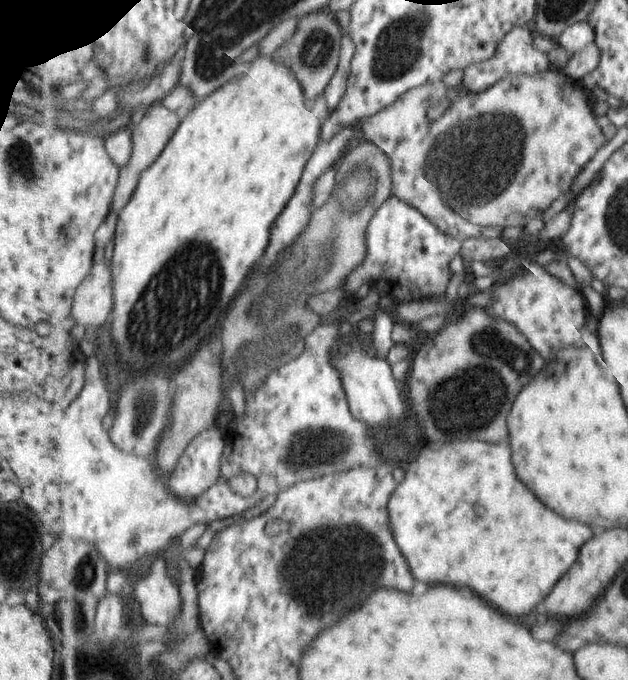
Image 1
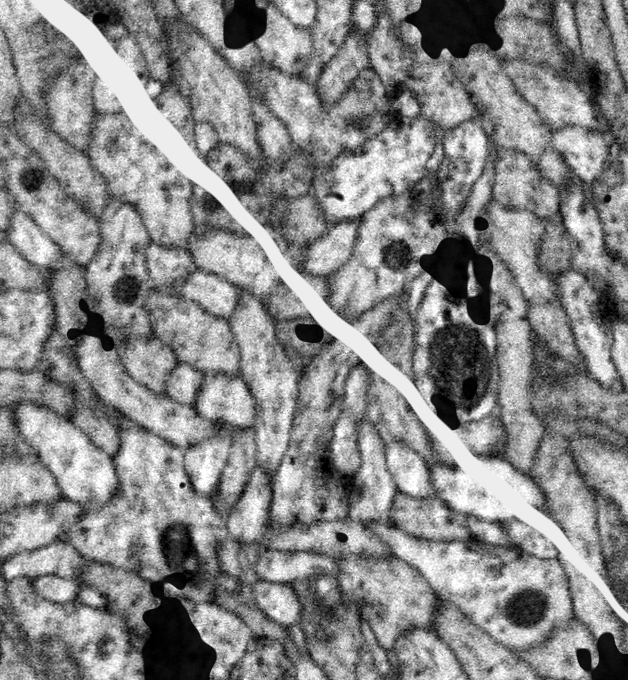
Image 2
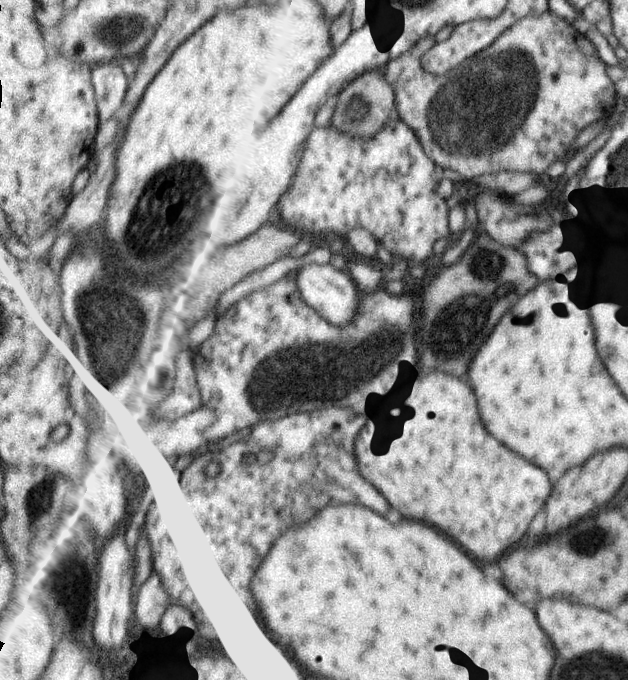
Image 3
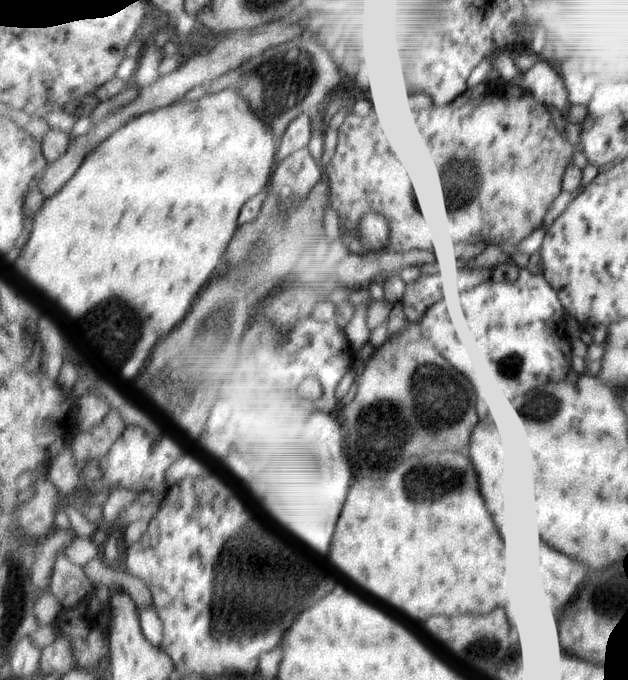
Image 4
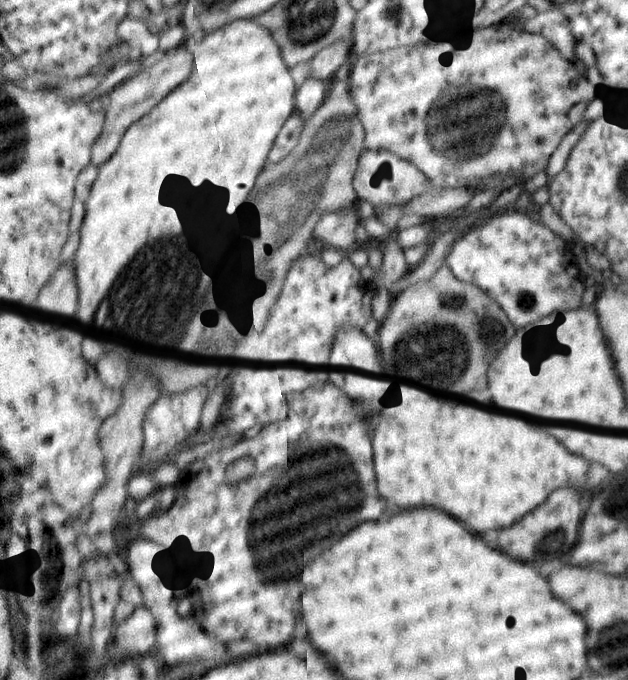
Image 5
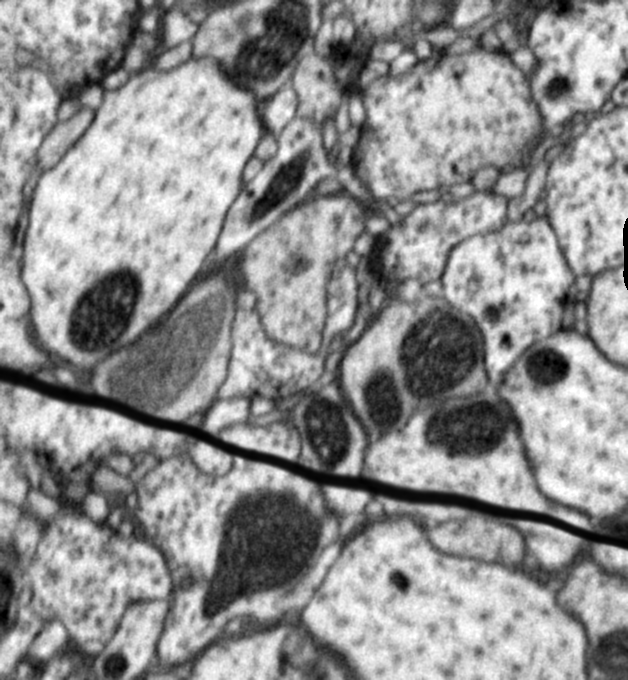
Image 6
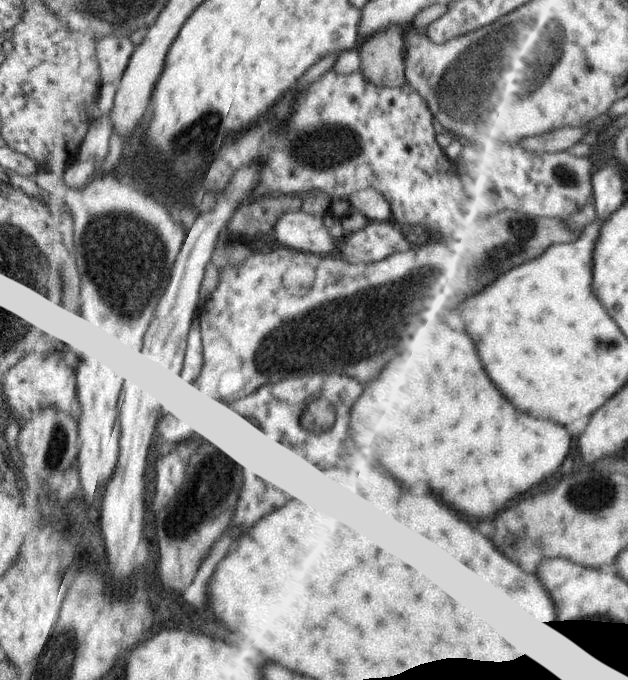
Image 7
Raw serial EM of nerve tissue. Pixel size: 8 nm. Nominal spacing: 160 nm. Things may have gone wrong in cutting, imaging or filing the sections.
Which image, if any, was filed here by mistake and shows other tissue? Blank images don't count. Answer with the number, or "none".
2

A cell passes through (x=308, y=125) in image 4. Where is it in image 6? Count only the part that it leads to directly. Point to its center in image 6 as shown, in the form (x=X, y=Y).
(x=281, y=110)

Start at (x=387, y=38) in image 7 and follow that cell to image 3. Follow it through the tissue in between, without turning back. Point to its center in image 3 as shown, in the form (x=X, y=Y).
(x=364, y=107)

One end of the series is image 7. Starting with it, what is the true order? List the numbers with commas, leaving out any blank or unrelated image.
7, 3, 1, 5, 4, 6

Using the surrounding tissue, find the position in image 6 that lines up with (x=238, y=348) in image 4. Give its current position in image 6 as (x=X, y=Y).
(x=248, y=292)

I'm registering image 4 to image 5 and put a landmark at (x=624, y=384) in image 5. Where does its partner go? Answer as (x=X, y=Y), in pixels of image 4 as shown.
(x=609, y=444)

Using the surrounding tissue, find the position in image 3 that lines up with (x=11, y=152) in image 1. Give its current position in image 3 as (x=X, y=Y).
(x=9, y=80)

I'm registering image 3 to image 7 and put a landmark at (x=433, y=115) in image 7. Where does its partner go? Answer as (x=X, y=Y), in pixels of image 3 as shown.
(x=421, y=143)

